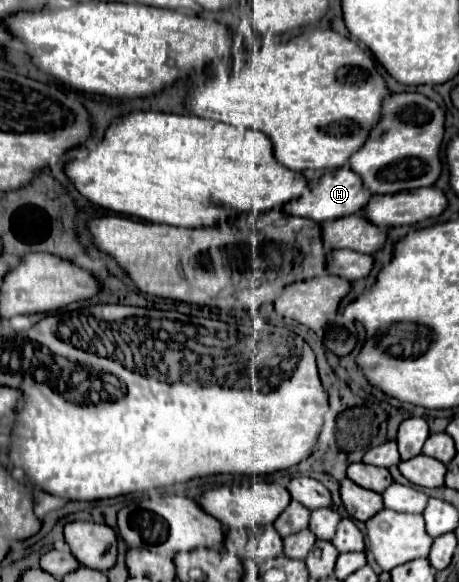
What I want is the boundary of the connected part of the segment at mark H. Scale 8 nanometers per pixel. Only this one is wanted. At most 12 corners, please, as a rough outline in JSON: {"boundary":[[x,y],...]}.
{"boundary":[[348,167],[326,173],[290,215],[318,223],[362,213],[372,193]]}

